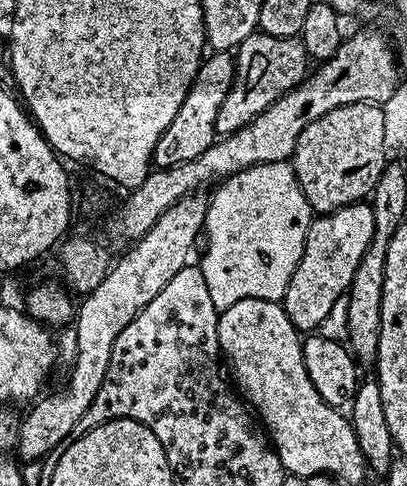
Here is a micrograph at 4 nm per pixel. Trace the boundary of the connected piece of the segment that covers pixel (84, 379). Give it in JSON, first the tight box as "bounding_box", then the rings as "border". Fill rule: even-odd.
{"bounding_box":[18,193,209,460],"border":[[[193,193],[170,205],[158,217],[158,221],[154,221],[154,225],[150,225],[147,233],[131,244],[125,250],[128,252],[121,259],[119,256],[113,262],[106,273],[106,277],[102,277],[102,281],[98,281],[98,289],[88,292],[79,300],[78,310],[74,315],[76,360],[72,363],[72,372],[68,375],[68,384],[61,391],[54,392],[53,395],[46,396],[47,394],[45,394],[43,397],[37,398],[29,406],[33,407],[29,409],[28,416],[25,414],[21,418],[20,442],[18,444],[18,455],[21,460],[43,459],[46,453],[50,453],[50,449],[54,449],[54,445],[64,443],[68,439],[70,429],[74,429],[74,425],[78,425],[82,413],[86,413],[86,409],[90,409],[90,401],[94,401],[98,389],[102,389],[102,381],[106,377],[107,367],[110,366],[110,353],[114,349],[114,341],[118,339],[118,333],[122,333],[122,329],[126,329],[126,325],[130,325],[130,321],[134,321],[134,317],[138,313],[142,313],[142,309],[146,309],[146,305],[150,305],[150,301],[154,301],[154,297],[158,297],[158,293],[162,293],[162,289],[166,289],[166,284],[174,278],[174,273],[178,273],[178,269],[189,266],[188,254],[191,253],[196,238],[201,238],[204,230],[208,200],[209,196],[207,194]]]}

